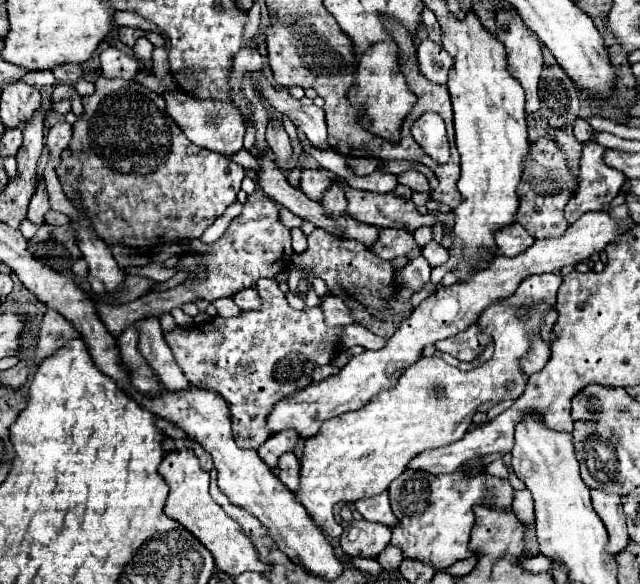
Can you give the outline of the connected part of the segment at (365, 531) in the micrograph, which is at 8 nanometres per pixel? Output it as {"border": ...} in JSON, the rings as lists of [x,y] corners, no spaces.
{"border":[[[352,520],[340,536],[340,546],[344,554],[352,558],[378,558],[378,554],[388,546],[388,542],[390,528],[366,520]]]}

